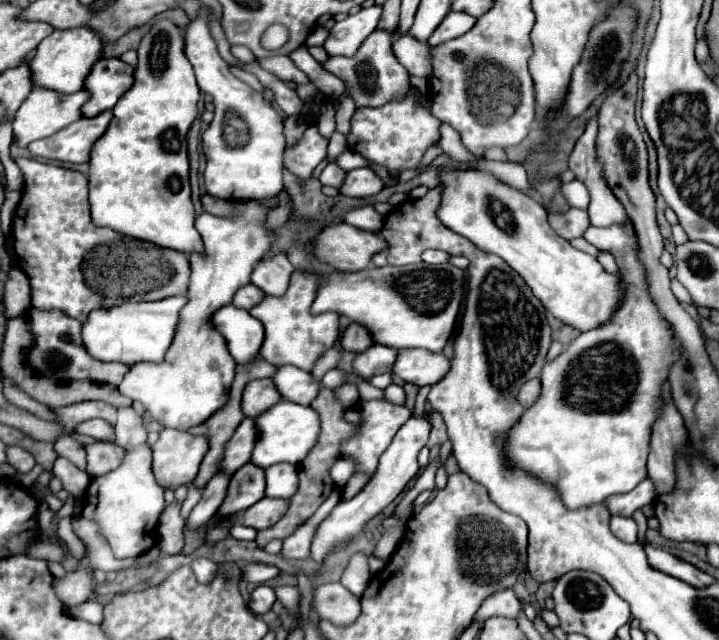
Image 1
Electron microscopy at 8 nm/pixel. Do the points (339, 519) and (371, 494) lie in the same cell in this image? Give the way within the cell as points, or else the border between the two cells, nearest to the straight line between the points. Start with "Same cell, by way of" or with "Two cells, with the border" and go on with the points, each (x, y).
Same cell, by way of (360, 501)

